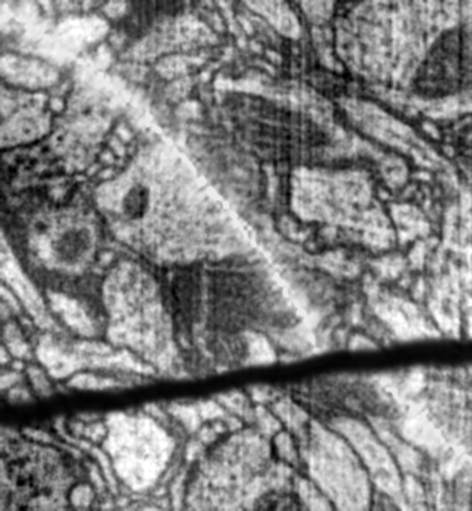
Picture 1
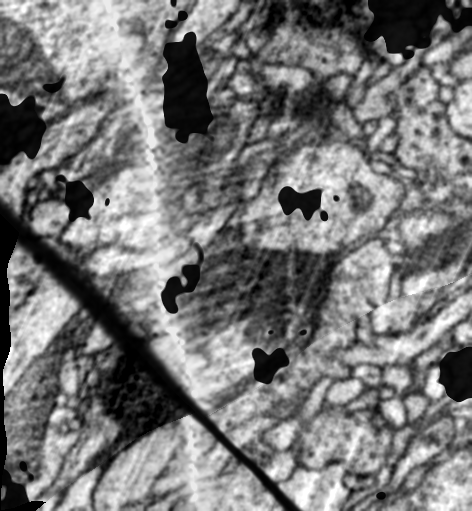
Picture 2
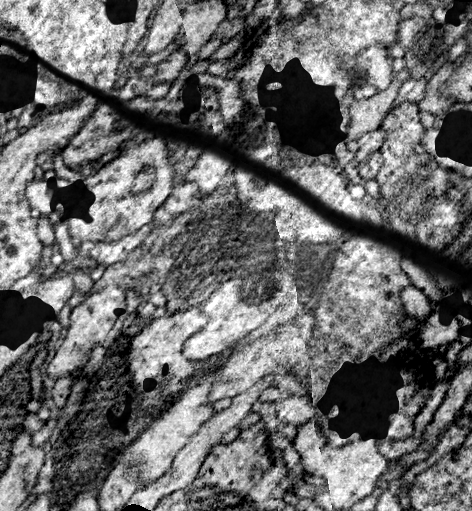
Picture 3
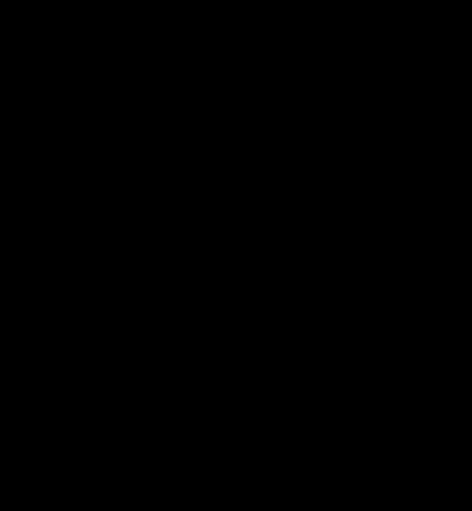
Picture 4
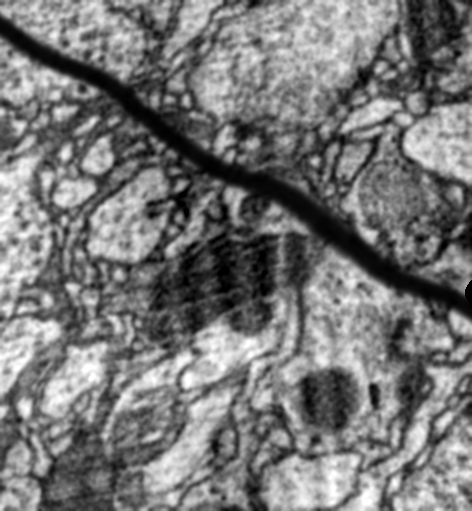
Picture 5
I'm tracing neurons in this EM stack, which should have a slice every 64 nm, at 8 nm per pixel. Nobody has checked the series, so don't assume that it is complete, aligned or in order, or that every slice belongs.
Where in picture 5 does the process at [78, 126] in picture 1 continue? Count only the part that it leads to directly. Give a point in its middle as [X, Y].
[403, 216]

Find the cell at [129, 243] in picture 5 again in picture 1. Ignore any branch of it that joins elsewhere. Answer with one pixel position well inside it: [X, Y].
[343, 202]

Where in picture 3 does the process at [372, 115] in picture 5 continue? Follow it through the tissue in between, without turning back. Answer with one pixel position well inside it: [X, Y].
[410, 92]

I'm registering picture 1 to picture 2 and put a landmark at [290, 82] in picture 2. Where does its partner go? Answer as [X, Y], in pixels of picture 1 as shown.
[185, 70]

